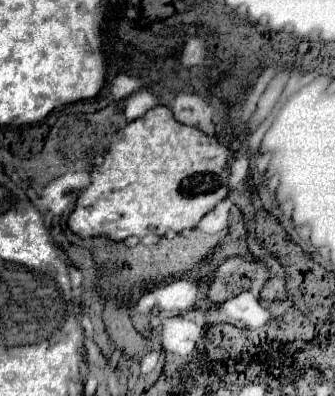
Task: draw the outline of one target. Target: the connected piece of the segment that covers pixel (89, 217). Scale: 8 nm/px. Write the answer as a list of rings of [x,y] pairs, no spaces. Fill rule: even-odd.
[[[166,106],[150,108],[142,118],[118,130],[118,140],[108,146],[104,162],[90,172],[90,186],[86,186],[76,200],[76,208],[68,216],[68,228],[80,238],[104,236],[122,242],[128,236],[144,238],[148,234],[162,236],[166,230],[182,232],[196,228],[200,218],[228,196],[228,152],[216,138],[202,134],[194,126],[180,124]]]

